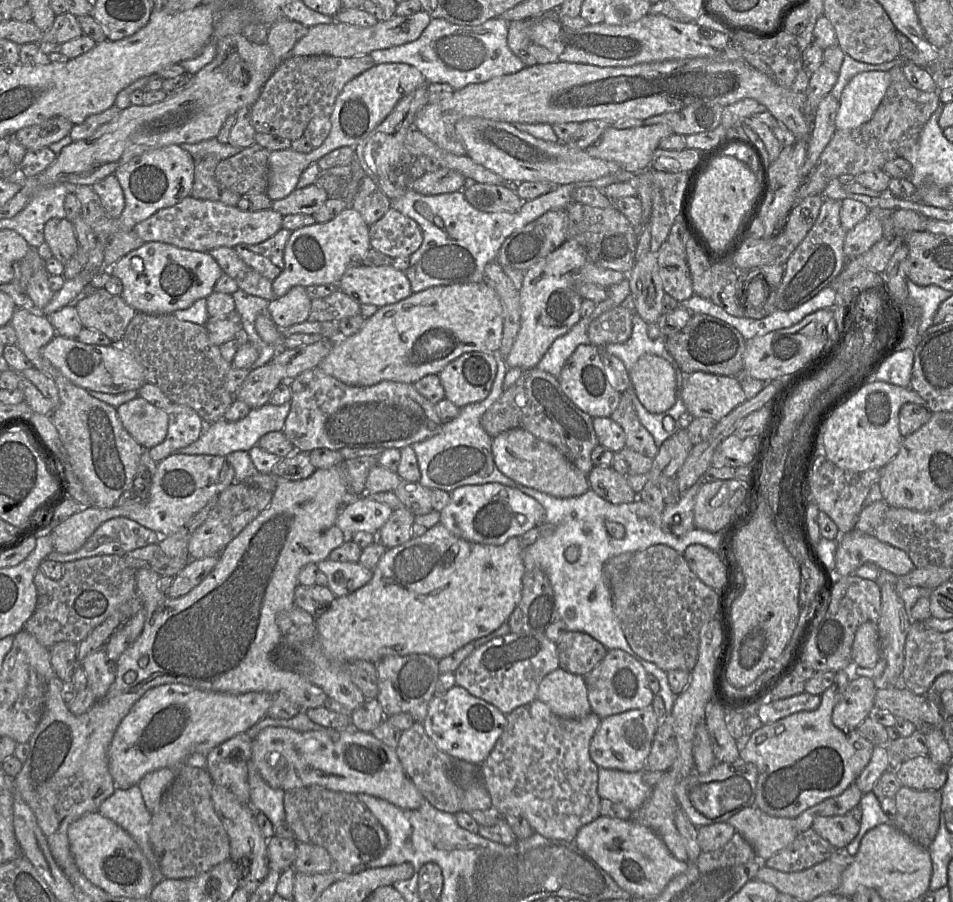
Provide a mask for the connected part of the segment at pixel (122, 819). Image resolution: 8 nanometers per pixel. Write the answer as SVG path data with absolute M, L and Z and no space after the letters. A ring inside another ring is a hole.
M139 787L116 788L97 812L118 824L138 844L152 866L156 883L156 857L149 840L152 813L145 805Z

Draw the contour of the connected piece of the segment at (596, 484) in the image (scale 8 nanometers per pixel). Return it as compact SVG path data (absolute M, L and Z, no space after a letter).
M594 466L587 475L590 489L602 499L612 504L628 504L638 499L627 482L626 475L612 467Z

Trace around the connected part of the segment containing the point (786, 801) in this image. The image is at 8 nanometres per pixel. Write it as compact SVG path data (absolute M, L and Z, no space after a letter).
M850 669L836 672L834 683L821 696L820 706L813 711L800 711L771 724L764 724L755 730L744 747L739 751L739 758L745 763L754 764L758 777L754 806L774 817L796 818L806 809L840 795L869 763L874 745L864 738L858 730L844 733L832 723L835 705L841 699L849 681Z

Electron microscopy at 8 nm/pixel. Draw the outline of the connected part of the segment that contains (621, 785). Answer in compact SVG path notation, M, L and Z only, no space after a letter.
M598 769L597 792L600 798L625 805L635 812L649 798L653 787L644 783L641 771L625 772L616 769Z

